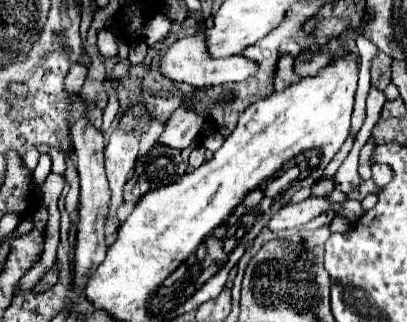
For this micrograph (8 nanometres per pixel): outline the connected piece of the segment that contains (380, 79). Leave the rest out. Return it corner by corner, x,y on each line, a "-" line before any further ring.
377,52
377,56
371,62
371,86
383,92
389,80
391,80
391,58
383,52

